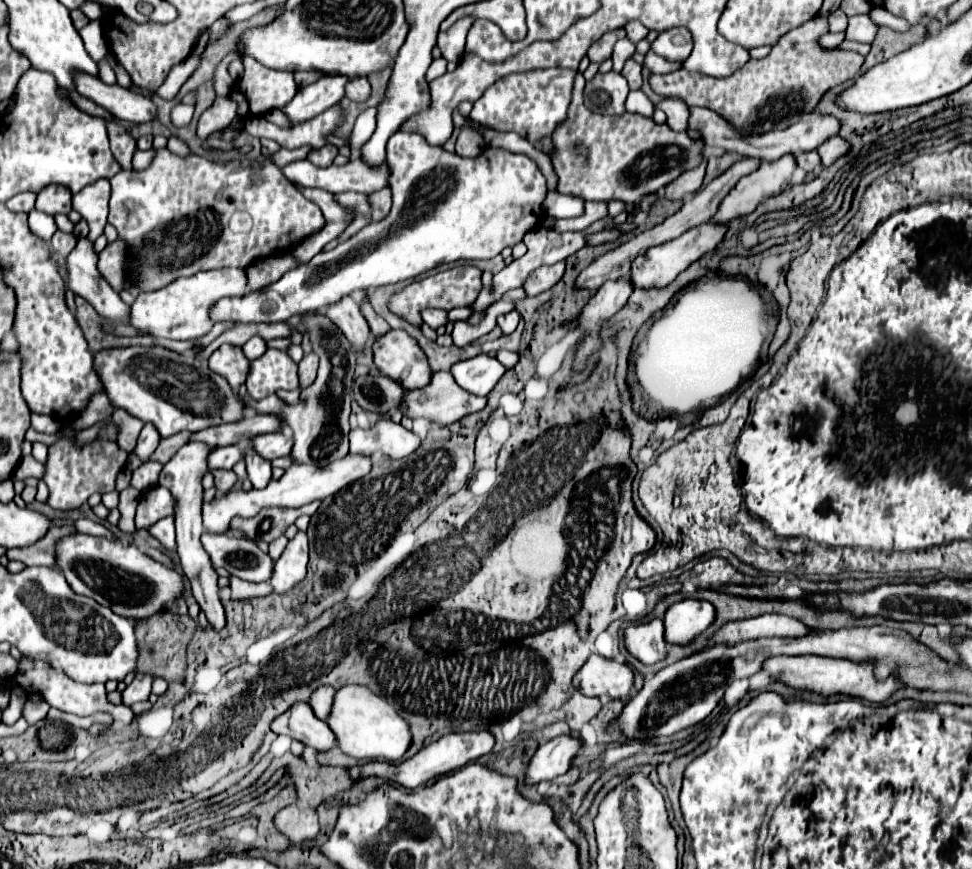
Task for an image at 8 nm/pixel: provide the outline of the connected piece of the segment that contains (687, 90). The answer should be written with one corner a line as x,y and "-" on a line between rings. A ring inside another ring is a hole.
816,16
784,34
766,58
748,60
730,78
714,78
698,72
684,72
680,68
664,76
652,74
650,86
660,96
676,96
688,106
704,106
714,110
716,114
730,120
730,124
740,132
766,132
772,128
786,128
800,118
798,114
812,112
826,90
854,78
864,62
864,56
856,52
824,52
818,46
818,36
826,32
826,18

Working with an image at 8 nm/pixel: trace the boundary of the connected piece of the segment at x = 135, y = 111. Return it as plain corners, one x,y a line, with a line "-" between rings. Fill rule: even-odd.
78,74
76,76
76,92
94,100
98,106
106,108
112,116
118,116
126,122
148,124
158,120
158,108
148,94
126,90
118,84
106,86
100,78

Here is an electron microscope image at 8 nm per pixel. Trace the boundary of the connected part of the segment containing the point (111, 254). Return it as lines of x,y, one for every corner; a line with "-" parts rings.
116,240
98,254
98,272
116,290
126,288
126,244

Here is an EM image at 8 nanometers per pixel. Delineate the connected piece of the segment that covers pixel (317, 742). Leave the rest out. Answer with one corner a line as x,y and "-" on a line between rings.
304,702
294,704
290,710
280,714
272,722
272,730
276,734
286,734
306,746
312,746
318,752
326,752
336,746
334,732
330,732
330,726
324,720
318,720
310,704

